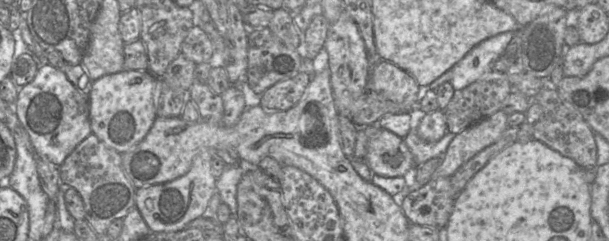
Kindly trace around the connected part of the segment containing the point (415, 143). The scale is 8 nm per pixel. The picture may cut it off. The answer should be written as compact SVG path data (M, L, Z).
M416 106L410 110L410 114L412 117L411 129L404 140L413 156L413 161L416 168L426 163L430 159L444 154L450 142L455 137L455 134L448 131L444 137L437 142L425 142L417 133L419 120L422 118L424 113L421 113L419 108Z

